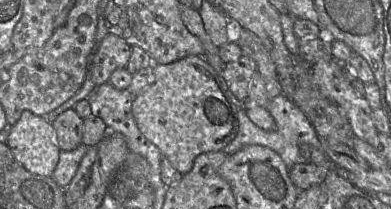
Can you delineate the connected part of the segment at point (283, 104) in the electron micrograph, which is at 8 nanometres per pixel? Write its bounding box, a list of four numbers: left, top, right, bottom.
[223,94,333,169]

